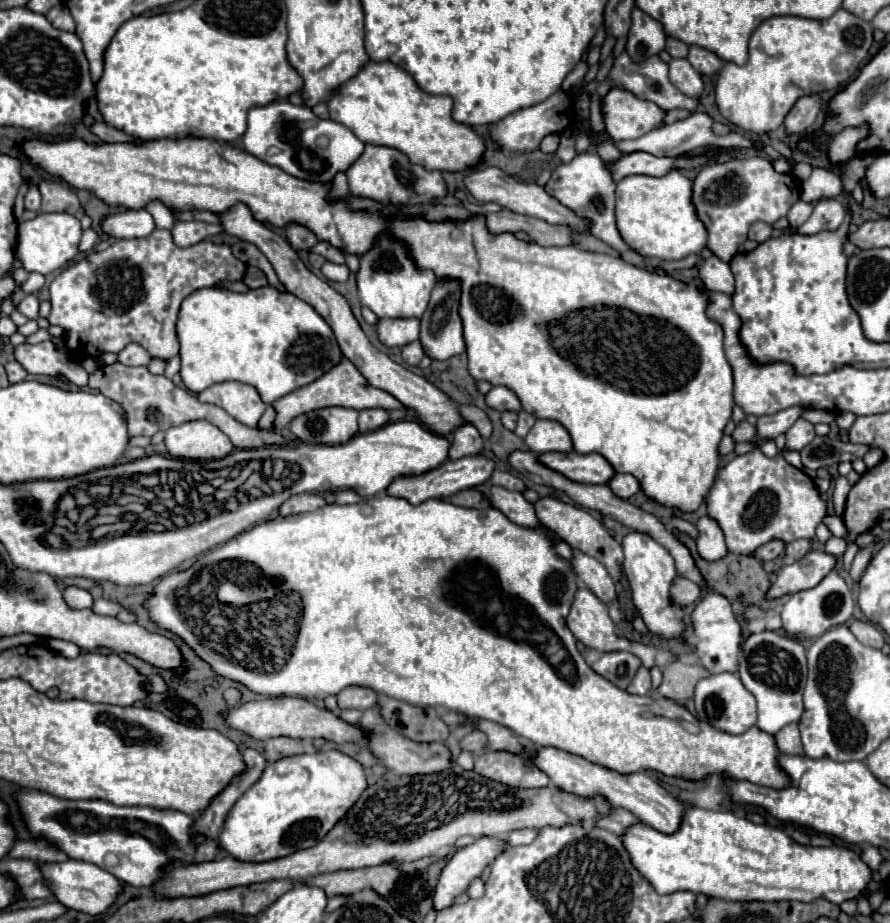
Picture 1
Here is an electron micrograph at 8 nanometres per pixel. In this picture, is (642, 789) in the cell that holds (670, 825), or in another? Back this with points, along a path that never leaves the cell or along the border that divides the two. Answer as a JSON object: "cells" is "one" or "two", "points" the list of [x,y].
{"cells":"one","points":[[671,807]]}

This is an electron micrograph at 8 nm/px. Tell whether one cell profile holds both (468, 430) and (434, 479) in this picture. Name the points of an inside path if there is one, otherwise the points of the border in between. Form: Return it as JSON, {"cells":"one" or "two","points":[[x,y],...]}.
{"cells":"two","points":[[449,460],[457,461],[458,459],[462,459],[462,457],[476,456],[481,453],[484,453]]}

